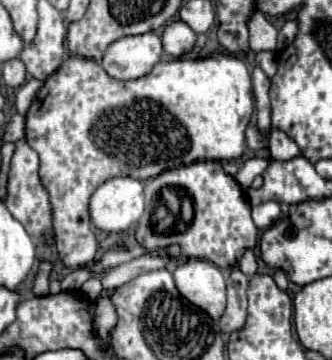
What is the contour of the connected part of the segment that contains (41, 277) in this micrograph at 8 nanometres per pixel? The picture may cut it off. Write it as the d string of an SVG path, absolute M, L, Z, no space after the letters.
M41 264L39 266L39 274L35 276L35 284L33 284L33 292L37 296L47 296L49 294L49 264Z

